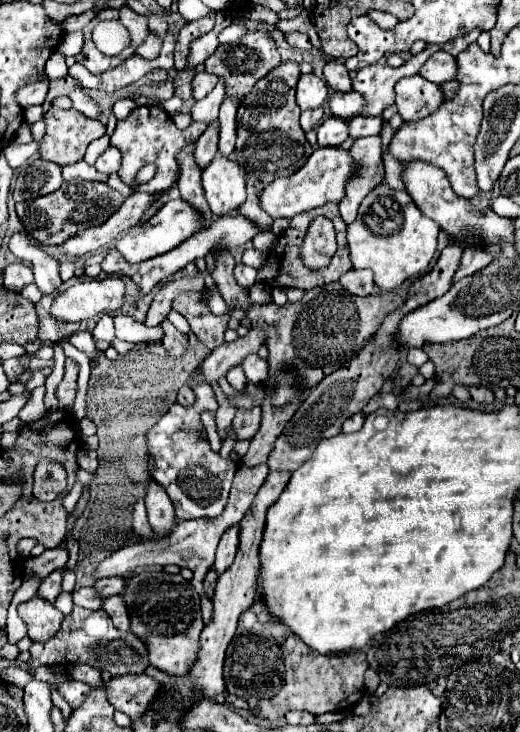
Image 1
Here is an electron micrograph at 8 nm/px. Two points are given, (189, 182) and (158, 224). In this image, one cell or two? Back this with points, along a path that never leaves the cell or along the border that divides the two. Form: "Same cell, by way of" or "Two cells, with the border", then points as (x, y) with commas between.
Two cells, with the border (182, 198), (182, 200), (185, 200), (186, 202), (193, 204), (193, 207), (196, 207), (197, 209), (199, 209), (201, 213), (203, 213), (203, 227)

